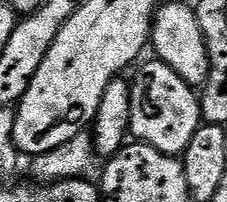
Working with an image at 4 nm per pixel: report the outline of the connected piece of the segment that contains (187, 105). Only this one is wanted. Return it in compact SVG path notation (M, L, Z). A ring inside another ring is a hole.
M160 61L152 62L142 62L136 68L137 76L132 76L129 129L136 142L159 149L159 153L164 155L180 157L185 154L187 145L191 145L191 137L195 137L203 122L201 101L198 92L189 87L187 81L175 73L175 69Z

